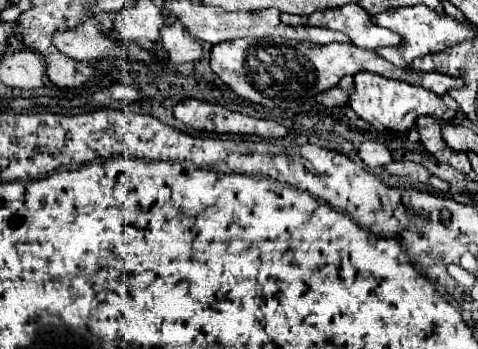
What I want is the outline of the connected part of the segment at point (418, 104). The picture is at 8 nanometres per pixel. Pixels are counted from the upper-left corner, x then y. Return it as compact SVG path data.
M356 73L354 75L354 91L350 95L348 105L354 109L356 115L360 115L364 121L368 121L378 133L408 133L414 129L416 119L420 115L438 115L440 119L448 121L452 119L456 111L456 103L448 97L438 97L436 93L430 93L424 87L418 85L406 85L404 81L392 81L386 77L380 77L376 73Z

